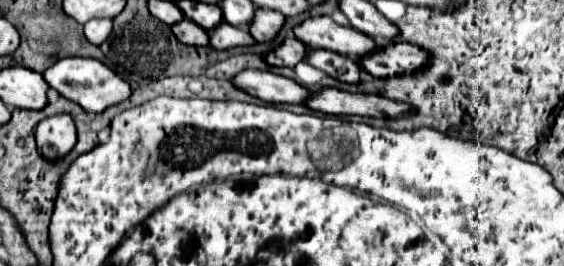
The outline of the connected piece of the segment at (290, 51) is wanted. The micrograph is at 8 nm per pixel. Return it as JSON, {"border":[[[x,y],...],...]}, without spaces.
{"border":[[[286,39],[276,51],[266,55],[266,61],[268,65],[276,65],[276,67],[284,65],[294,69],[300,61],[306,59],[306,53],[308,53],[306,45],[302,45],[298,39]]]}

